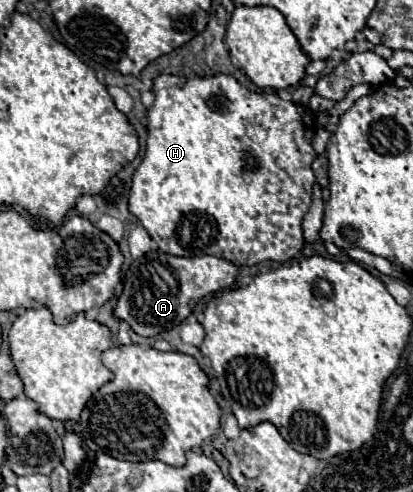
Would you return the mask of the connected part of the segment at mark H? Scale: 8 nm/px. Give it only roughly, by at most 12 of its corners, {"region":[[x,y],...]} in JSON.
{"region":[[161,74],[129,212],[235,266],[305,244],[297,104]]}

